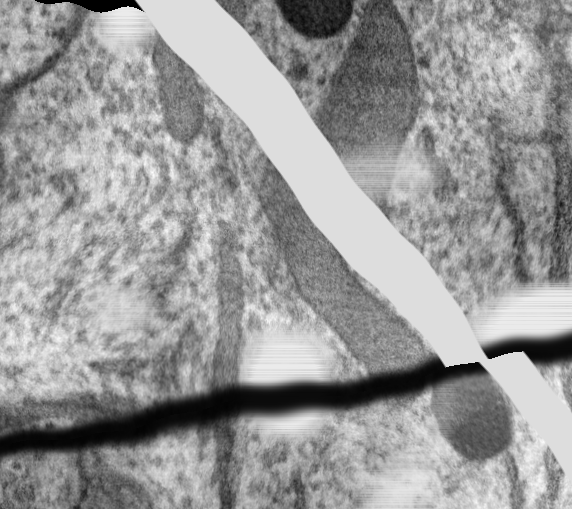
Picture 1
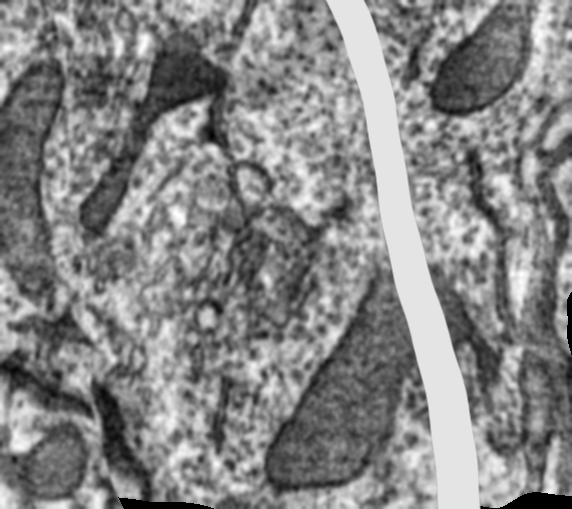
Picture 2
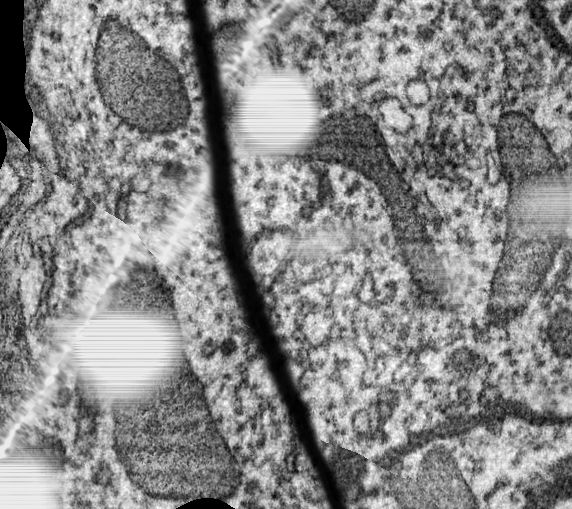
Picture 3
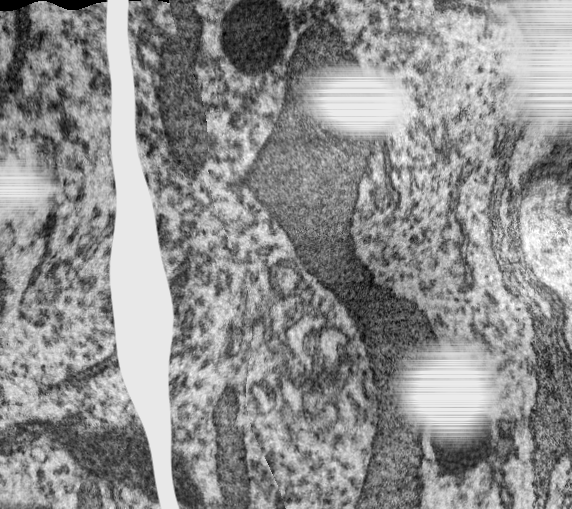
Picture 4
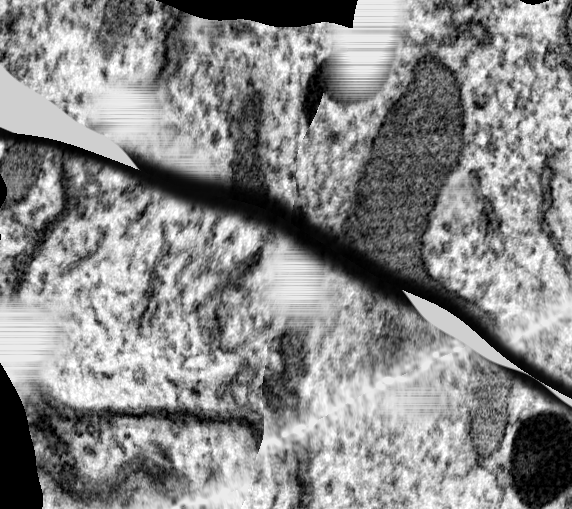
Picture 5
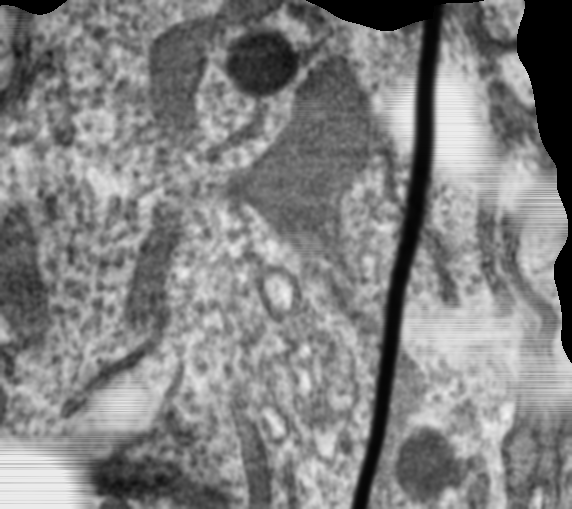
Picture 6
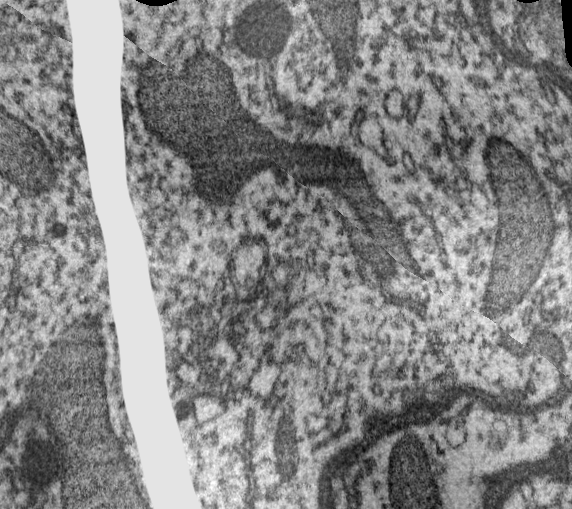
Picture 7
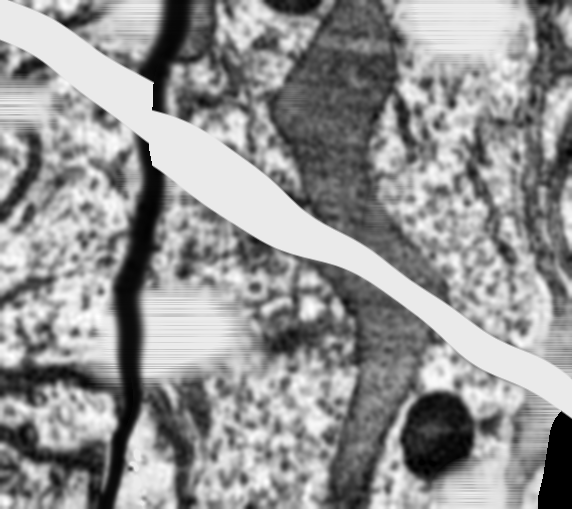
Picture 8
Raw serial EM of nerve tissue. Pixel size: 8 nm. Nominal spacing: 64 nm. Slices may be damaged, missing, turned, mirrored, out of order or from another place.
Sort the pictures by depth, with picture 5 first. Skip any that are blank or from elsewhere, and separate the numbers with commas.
5, 1, 8, 4, 6, 7, 3, 2

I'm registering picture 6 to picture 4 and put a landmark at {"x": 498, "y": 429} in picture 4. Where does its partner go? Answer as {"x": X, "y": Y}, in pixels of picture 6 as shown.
{"x": 468, "y": 457}

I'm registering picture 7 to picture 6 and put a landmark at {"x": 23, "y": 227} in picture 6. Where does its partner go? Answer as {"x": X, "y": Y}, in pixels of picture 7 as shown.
{"x": 505, "y": 174}

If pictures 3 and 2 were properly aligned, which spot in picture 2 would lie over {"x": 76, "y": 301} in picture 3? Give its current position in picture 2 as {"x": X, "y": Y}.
{"x": 480, "y": 298}

